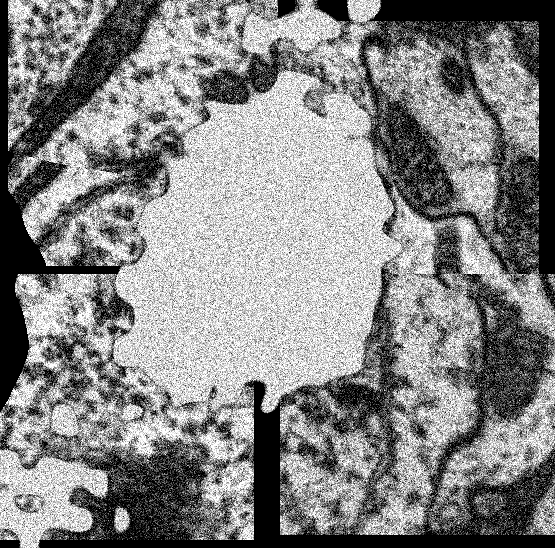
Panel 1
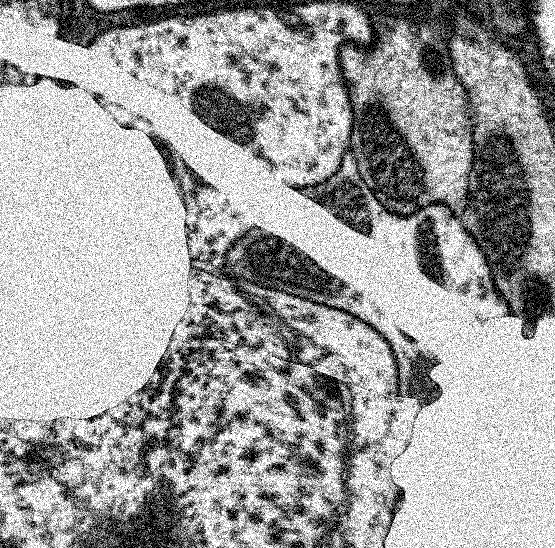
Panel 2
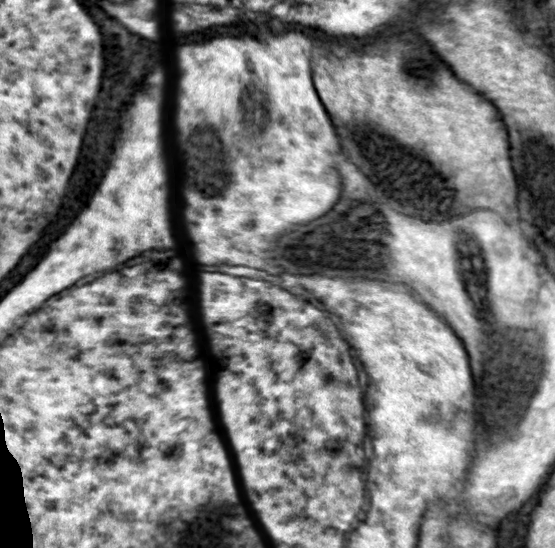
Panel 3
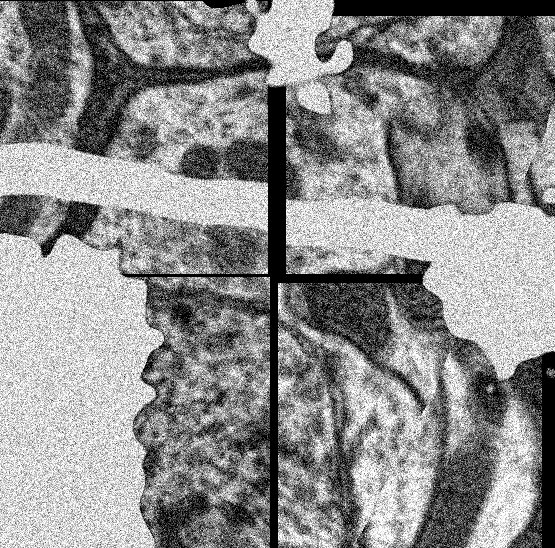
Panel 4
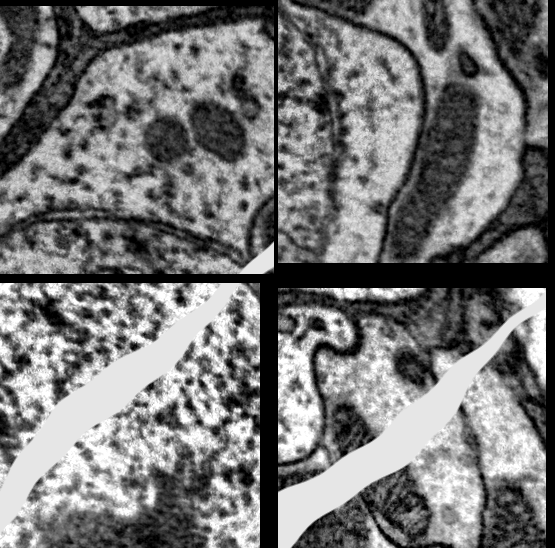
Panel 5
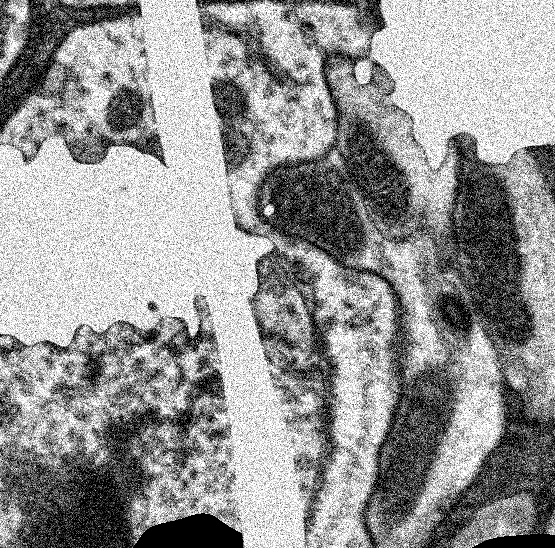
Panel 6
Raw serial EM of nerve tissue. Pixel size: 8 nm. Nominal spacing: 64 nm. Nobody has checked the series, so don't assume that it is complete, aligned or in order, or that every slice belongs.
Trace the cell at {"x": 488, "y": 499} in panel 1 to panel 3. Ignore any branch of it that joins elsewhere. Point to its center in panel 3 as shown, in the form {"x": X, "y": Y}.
{"x": 470, "y": 543}

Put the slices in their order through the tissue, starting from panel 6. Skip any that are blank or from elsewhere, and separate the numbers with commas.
6, 4, 5, 2, 1, 3

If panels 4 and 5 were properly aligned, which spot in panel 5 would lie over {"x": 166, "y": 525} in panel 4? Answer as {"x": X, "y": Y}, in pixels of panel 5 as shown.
{"x": 164, "y": 493}

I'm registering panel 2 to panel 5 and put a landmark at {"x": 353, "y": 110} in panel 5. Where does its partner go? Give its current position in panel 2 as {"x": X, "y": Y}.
{"x": 363, "y": 399}

